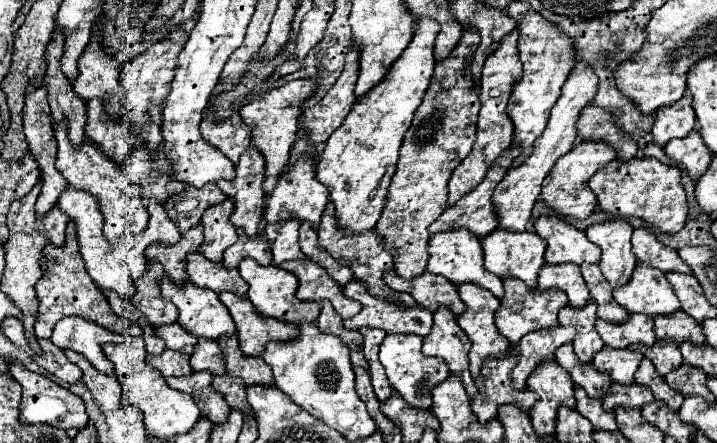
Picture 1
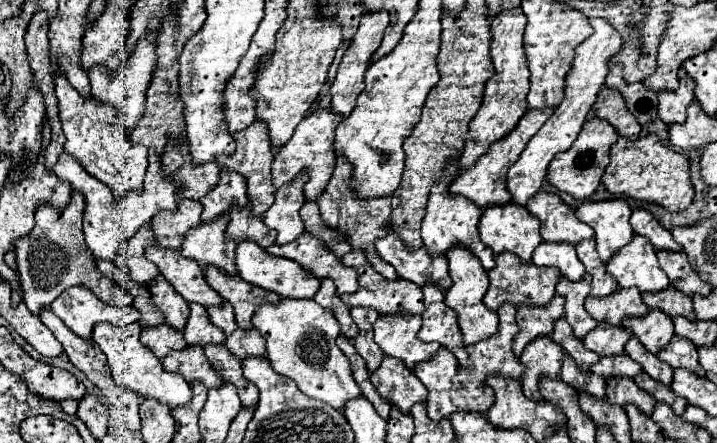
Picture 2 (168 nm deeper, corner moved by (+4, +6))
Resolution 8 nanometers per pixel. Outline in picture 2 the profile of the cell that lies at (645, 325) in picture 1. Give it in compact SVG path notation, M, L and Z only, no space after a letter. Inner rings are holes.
M621 288L607 298L587 298L585 310L599 324L605 322L611 326L619 326L623 318L643 318L649 312L641 300L639 290L635 288L627 288L627 290Z

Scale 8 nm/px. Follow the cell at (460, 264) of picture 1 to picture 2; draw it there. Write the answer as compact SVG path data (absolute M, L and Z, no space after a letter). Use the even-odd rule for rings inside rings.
M457 162L451 164L449 170L451 170L451 176L439 178L435 182L433 190L431 190L427 212L425 212L425 218L421 222L421 238L423 238L423 244L427 248L427 254L431 254L431 256L445 256L451 248L465 246L467 250L471 250L479 258L479 262L483 264L483 268L489 272L495 266L493 252L491 252L491 248L487 248L479 240L479 232L477 232L477 224L479 224L479 218L481 218L481 212L483 210L479 210L479 206L475 206L473 202L467 202L463 198L449 196L449 184L457 176Z

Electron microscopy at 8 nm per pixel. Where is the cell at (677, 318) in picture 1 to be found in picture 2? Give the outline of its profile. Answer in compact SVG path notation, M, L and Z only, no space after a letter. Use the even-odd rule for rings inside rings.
M669 286L665 292L659 292L659 294L643 294L643 302L647 304L649 310L663 310L669 318L683 316L683 318L695 320L691 298L675 290L673 286Z

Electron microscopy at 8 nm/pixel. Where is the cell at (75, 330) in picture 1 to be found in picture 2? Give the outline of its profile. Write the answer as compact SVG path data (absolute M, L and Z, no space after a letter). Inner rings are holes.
M73 286L63 292L51 304L51 310L71 332L85 340L91 340L93 326L97 322L109 322L123 328L139 320L139 312L135 308L113 308L109 304L103 304L99 298L95 298L93 292L85 290L83 286Z

